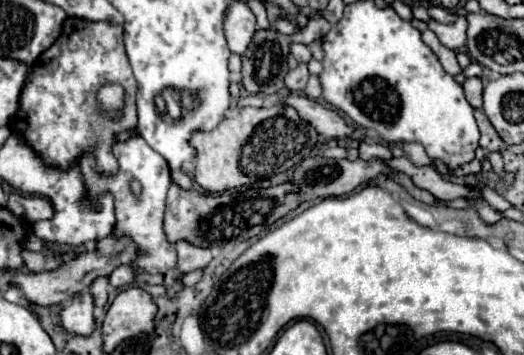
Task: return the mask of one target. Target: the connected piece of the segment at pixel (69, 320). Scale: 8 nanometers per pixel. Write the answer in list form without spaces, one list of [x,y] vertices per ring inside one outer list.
[[[90,293],[74,295],[72,303],[62,309],[62,327],[68,333],[90,335],[94,331],[94,297]]]

